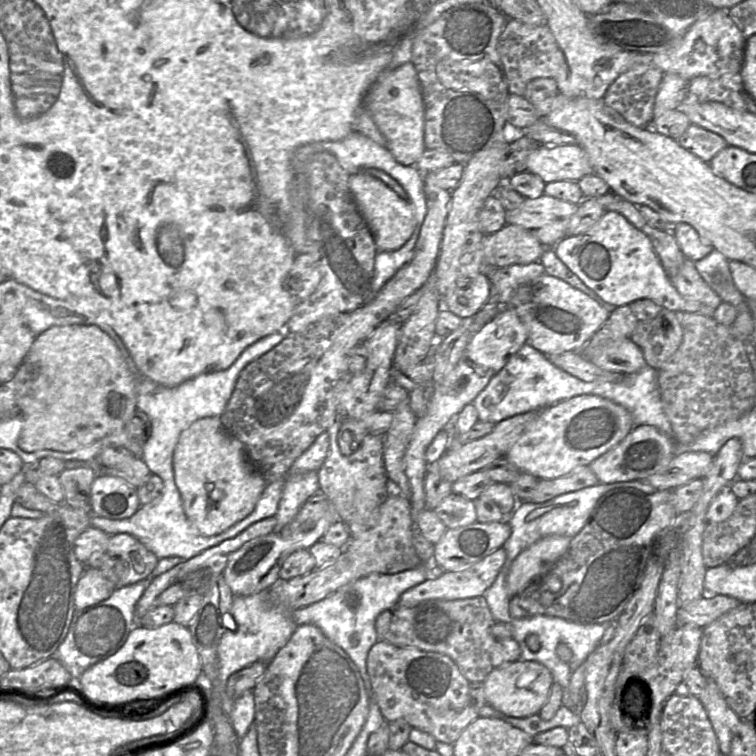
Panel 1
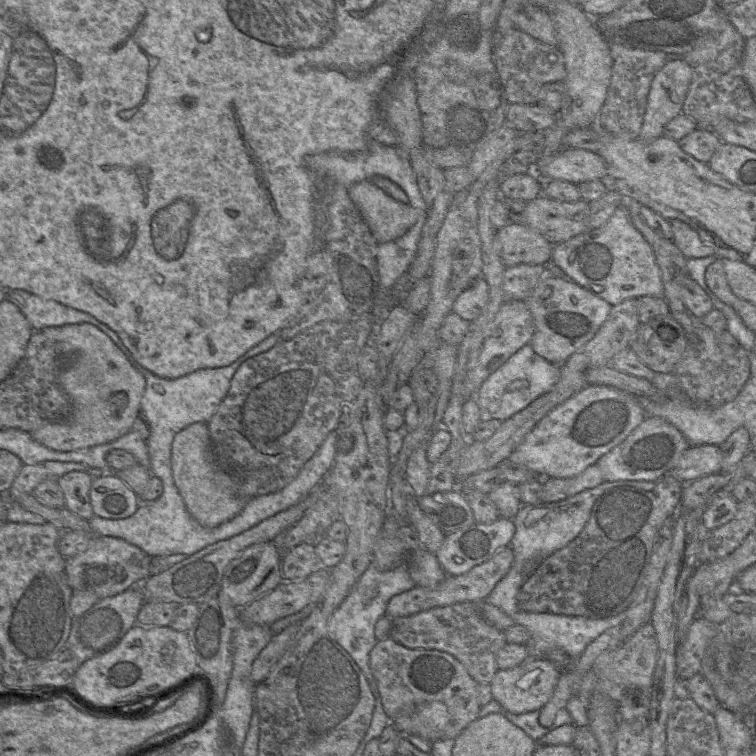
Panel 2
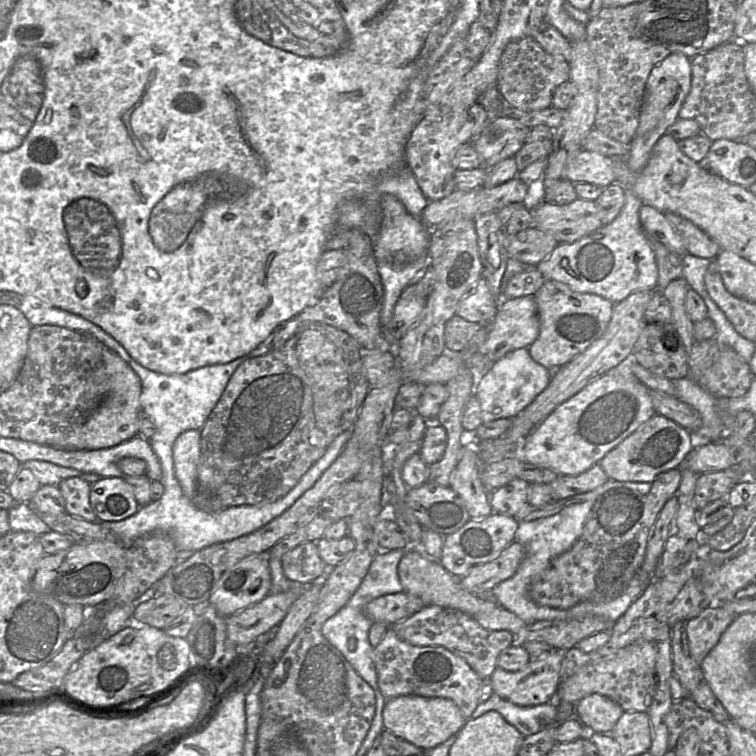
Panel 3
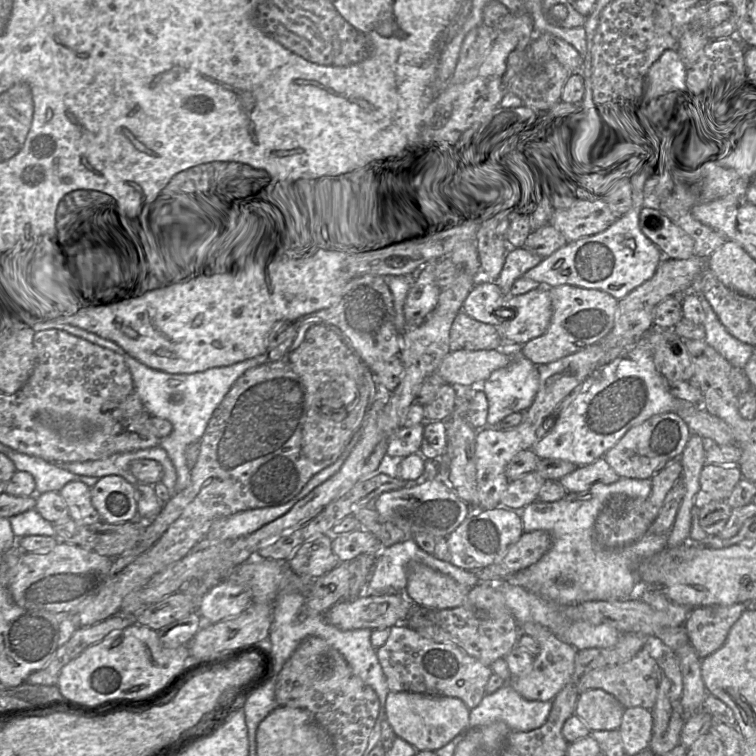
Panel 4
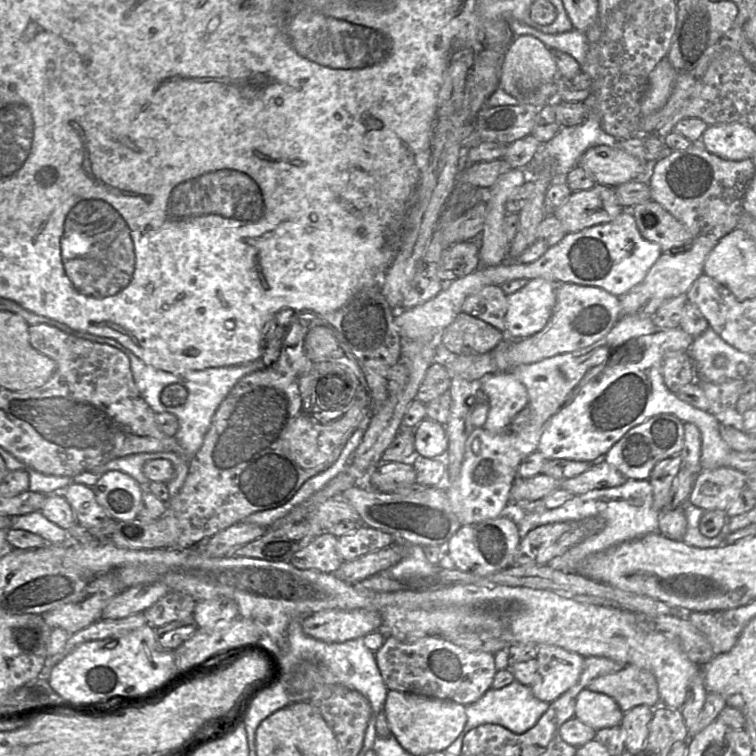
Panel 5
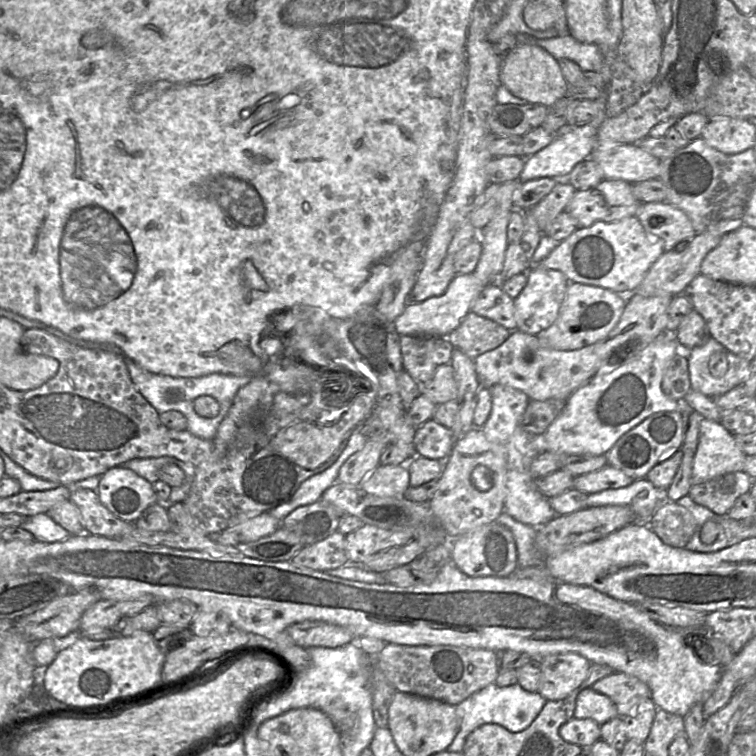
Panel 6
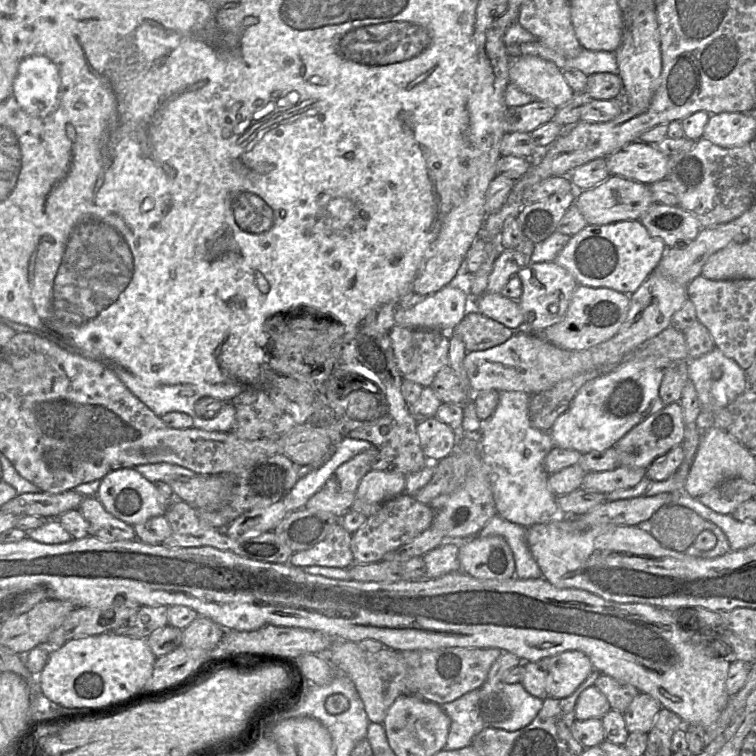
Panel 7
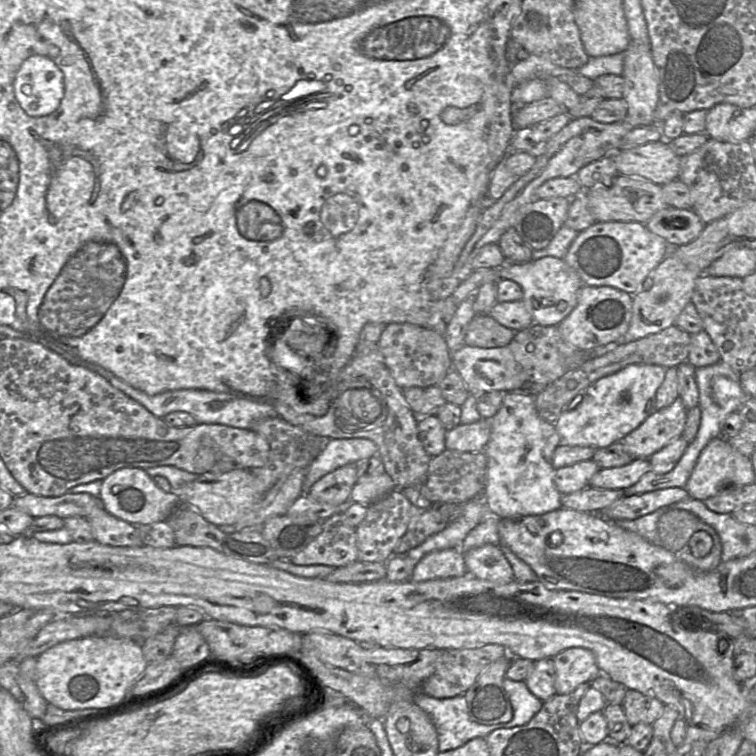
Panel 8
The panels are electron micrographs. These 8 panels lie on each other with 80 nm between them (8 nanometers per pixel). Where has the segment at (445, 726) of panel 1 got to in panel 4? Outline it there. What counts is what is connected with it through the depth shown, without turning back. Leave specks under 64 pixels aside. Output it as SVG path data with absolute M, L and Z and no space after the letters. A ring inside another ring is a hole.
M405 624L390 628L383 646L376 650L389 691L455 697L471 710L486 695L485 687L493 671L451 644L436 643L420 636Z

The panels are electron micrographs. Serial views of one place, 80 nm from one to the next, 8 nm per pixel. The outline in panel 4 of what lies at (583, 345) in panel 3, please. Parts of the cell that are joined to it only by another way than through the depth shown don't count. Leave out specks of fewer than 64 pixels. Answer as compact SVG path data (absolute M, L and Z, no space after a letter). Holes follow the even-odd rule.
M568 284L548 288L552 302L552 317L544 334L520 349L520 354L537 366L548 364L599 342L613 328L618 300L610 294Z

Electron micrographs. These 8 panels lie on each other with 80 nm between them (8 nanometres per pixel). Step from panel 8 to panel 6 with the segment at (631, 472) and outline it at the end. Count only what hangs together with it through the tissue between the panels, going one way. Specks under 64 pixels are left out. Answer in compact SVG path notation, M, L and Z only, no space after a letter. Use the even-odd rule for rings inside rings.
M611 465L576 476L572 488L586 494L600 492L606 489L617 489L630 485L634 478L625 474L622 470Z

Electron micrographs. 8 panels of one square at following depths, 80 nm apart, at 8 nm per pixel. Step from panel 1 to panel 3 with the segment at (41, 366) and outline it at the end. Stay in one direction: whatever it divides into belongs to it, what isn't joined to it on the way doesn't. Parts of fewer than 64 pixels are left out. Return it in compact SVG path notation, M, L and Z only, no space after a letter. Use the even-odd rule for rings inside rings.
M104 347L103 361L110 379L110 390L81 426L71 432L68 445L79 450L98 450L116 446L139 434L143 416L140 395L141 381L133 369L113 350Z

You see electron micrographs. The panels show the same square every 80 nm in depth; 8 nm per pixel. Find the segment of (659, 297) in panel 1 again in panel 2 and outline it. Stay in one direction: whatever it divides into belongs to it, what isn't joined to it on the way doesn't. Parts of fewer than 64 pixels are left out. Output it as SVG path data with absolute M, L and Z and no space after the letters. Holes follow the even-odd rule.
M626 199L603 226L554 245L550 261L565 278L592 291L611 306L632 298L663 297L664 294L653 249L631 222L625 202Z

